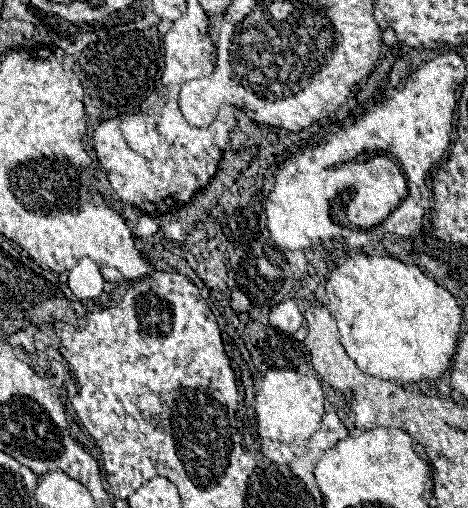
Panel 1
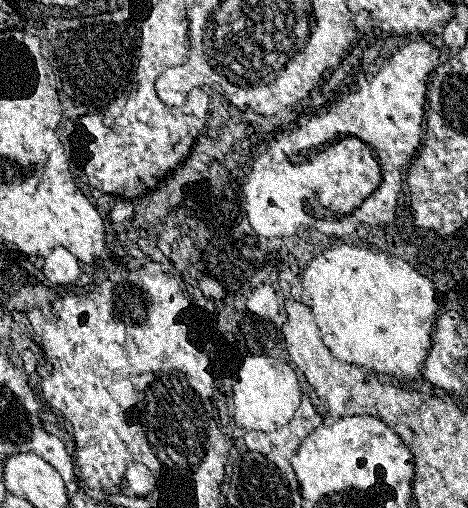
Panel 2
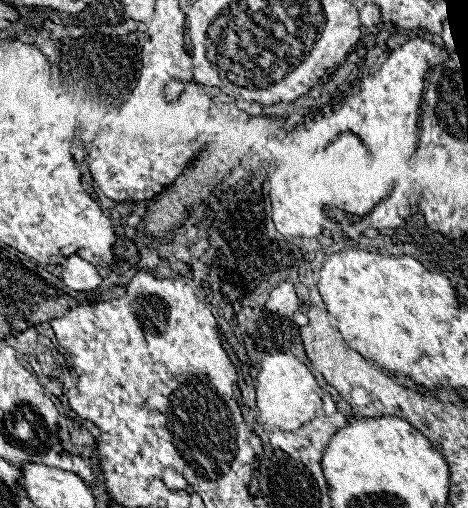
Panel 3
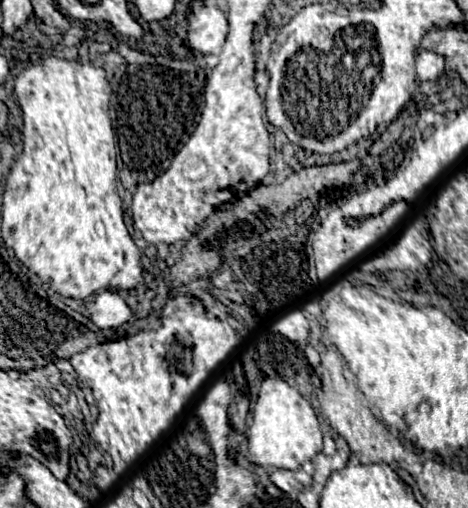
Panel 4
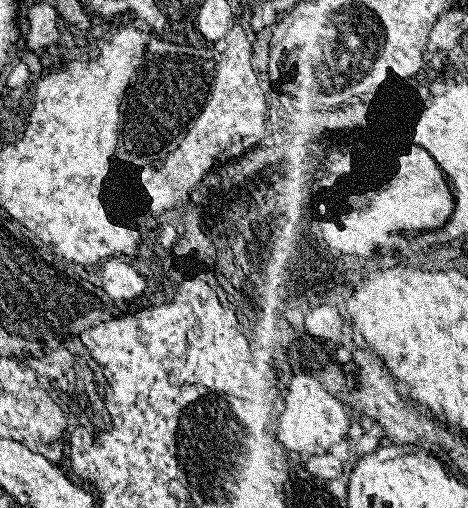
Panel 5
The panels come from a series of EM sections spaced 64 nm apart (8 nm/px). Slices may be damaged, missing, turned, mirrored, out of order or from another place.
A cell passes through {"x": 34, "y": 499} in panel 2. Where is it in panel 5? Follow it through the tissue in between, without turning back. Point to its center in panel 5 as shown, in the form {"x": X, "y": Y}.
{"x": 28, "y": 476}

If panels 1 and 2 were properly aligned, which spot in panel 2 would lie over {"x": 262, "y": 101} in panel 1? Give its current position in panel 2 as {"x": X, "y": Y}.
{"x": 235, "y": 88}

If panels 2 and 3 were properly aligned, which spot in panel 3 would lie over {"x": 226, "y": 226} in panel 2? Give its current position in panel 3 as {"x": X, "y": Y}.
{"x": 244, "y": 226}

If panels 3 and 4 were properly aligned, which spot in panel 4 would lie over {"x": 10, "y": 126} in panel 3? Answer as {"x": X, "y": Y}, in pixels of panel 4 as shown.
{"x": 59, "y": 143}

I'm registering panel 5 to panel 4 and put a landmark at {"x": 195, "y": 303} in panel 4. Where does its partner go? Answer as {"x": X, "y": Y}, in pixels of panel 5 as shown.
{"x": 201, "y": 287}

